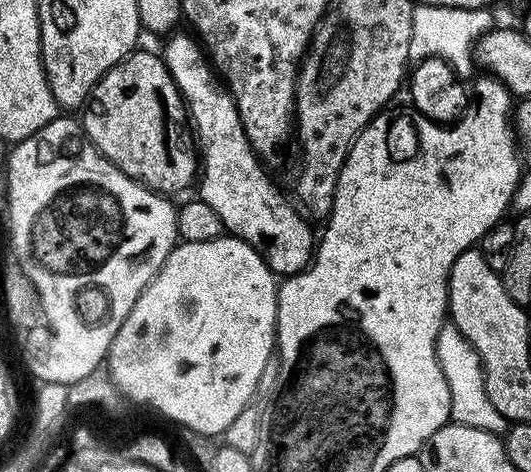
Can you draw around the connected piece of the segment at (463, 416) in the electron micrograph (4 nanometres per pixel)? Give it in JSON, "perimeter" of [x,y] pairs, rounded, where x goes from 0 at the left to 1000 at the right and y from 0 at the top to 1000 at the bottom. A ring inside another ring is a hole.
{"perimeter":[[[836,684],[834,697],[819,718],[823,767],[838,792],[838,809],[846,818],[846,852],[849,854],[849,890],[868,903],[891,903],[898,911],[947,919],[959,907],[959,892],[947,883],[944,869],[921,852],[921,835],[910,807],[910,769],[902,763],[898,742],[857,697],[857,689]]]}

